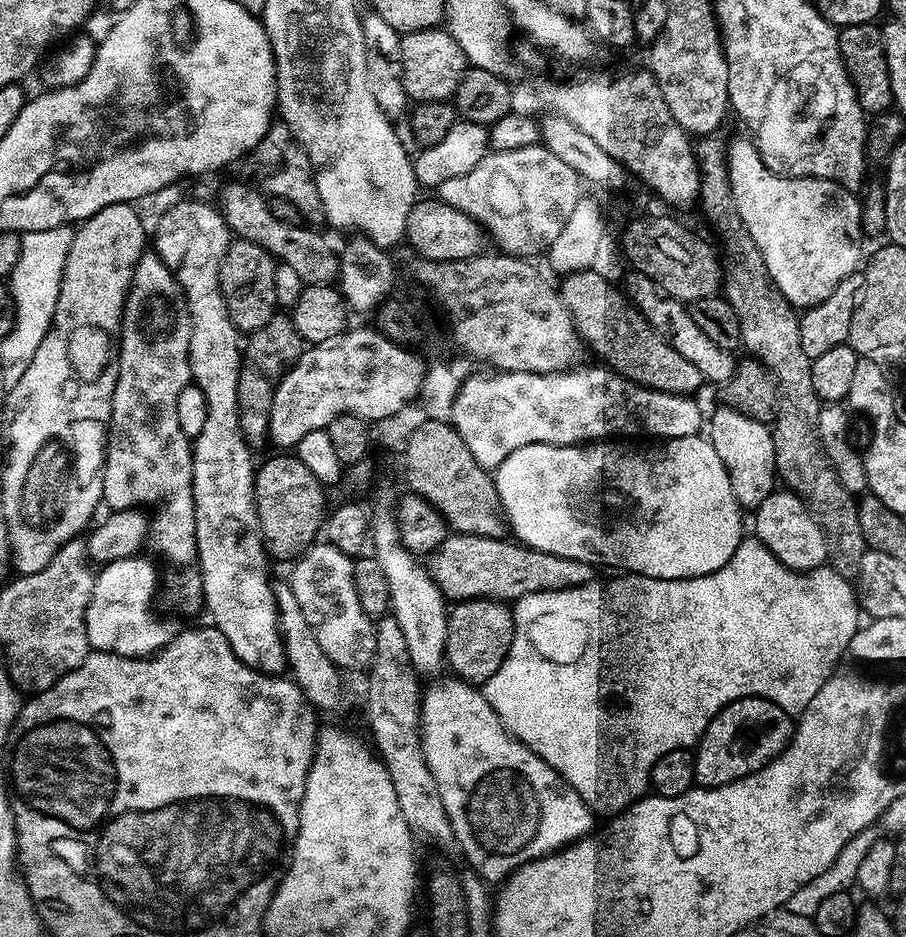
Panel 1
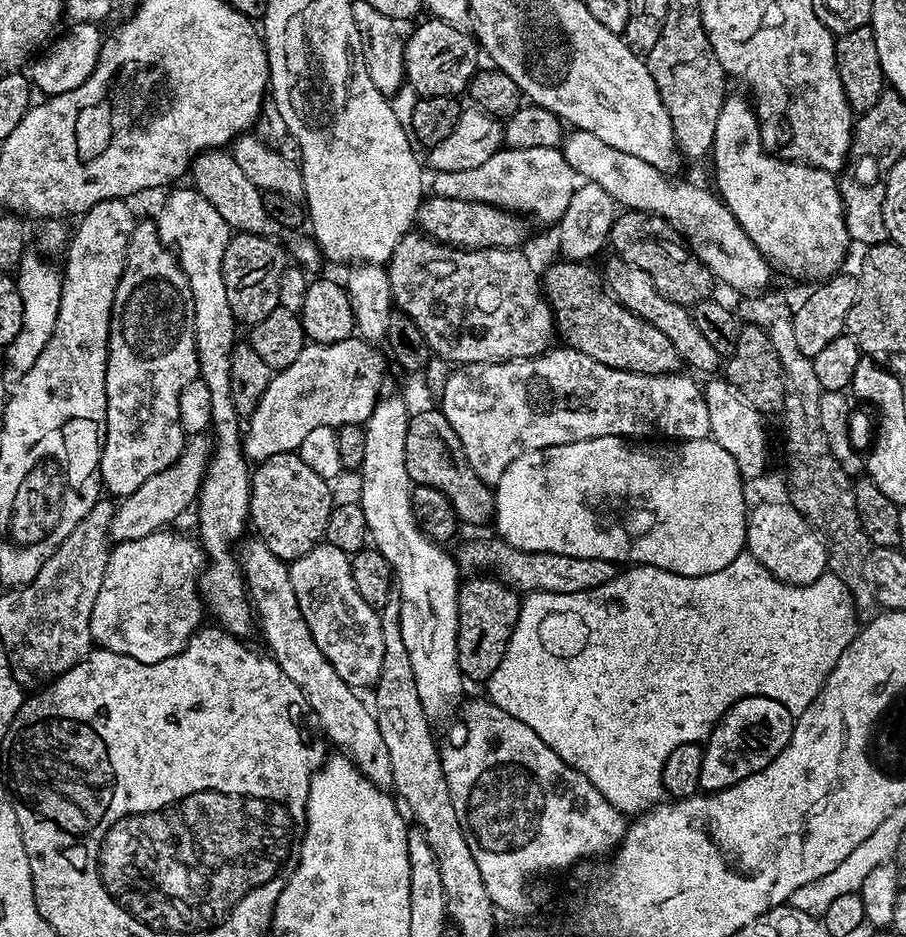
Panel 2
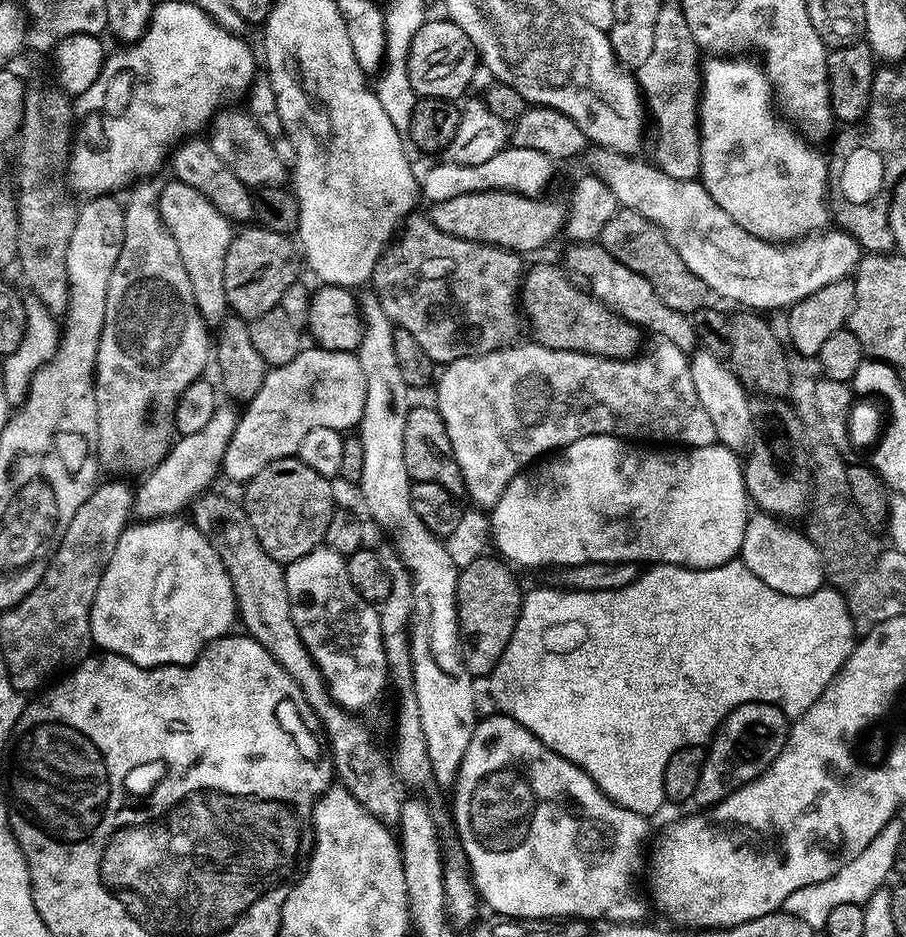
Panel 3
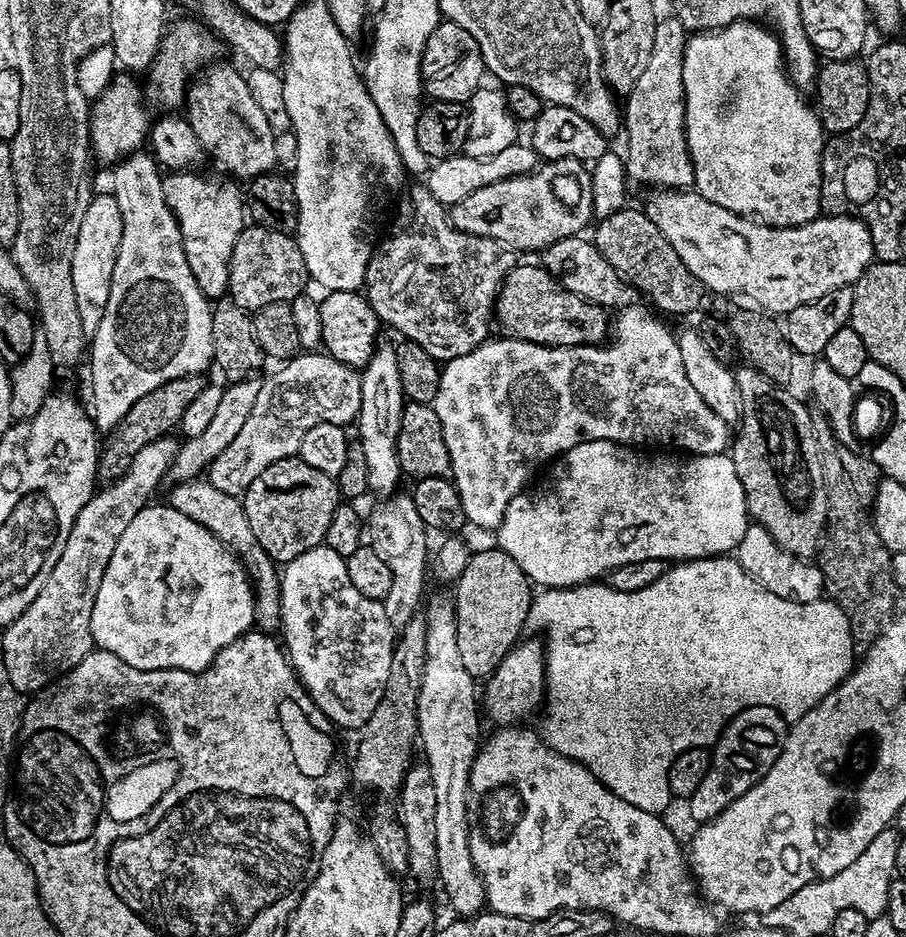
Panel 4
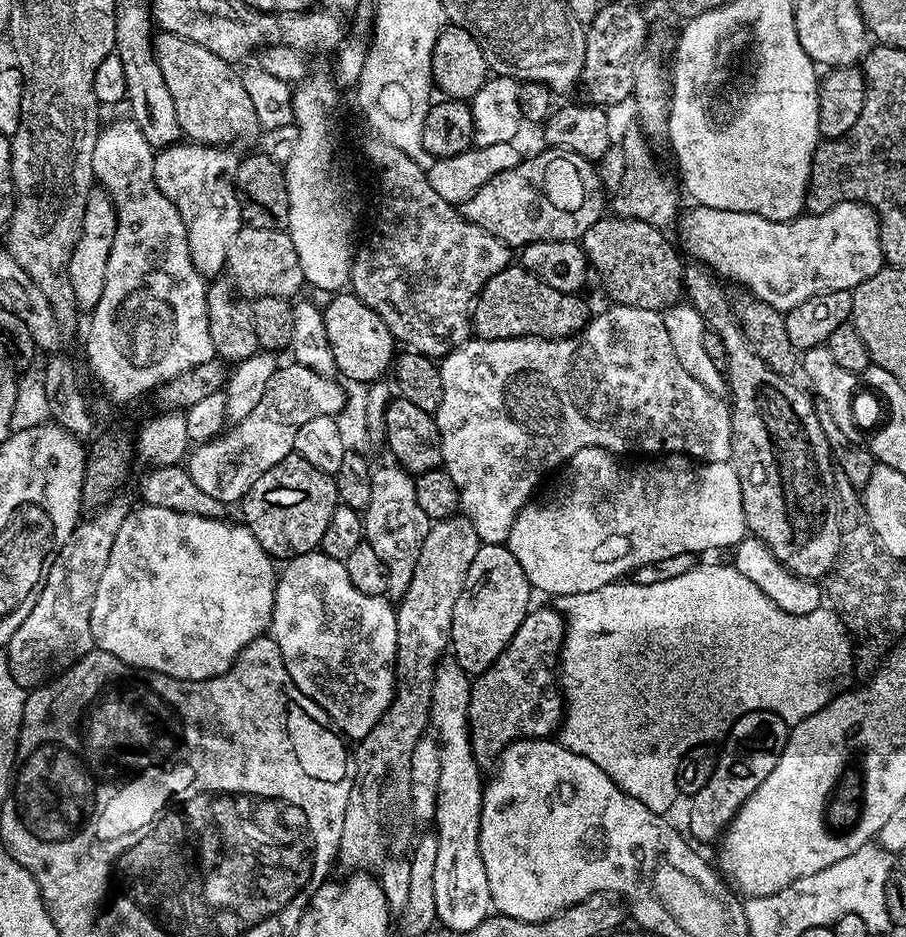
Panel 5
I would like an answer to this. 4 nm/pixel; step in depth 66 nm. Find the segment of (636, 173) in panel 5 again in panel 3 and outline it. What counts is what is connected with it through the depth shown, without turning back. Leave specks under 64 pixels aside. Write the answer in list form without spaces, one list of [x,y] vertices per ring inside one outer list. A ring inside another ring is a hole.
[[[661,3],[658,10],[658,26],[654,26],[654,50],[650,50],[650,58],[635,69],[636,83],[639,84],[644,97],[647,115],[656,123],[656,141],[652,144],[651,163],[670,178],[694,180],[700,174],[700,93],[702,91],[702,50],[694,42],[690,34],[690,26],[686,26],[684,9],[679,3]]]

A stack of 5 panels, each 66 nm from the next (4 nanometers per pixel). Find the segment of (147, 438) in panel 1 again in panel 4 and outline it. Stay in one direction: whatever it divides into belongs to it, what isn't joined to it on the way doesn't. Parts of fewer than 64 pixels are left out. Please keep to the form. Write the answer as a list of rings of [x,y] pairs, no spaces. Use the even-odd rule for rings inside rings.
[[[137,150],[125,156],[111,170],[111,195],[118,202],[118,210],[122,210],[122,246],[118,246],[118,258],[114,262],[114,278],[110,282],[110,298],[106,298],[106,314],[102,314],[102,322],[98,322],[98,330],[90,337],[90,356],[92,352],[92,408],[90,415],[99,431],[104,434],[111,433],[118,426],[118,422],[142,394],[150,394],[150,390],[158,390],[166,382],[183,376],[198,376],[207,373],[207,368],[213,367],[214,330],[212,329],[213,305],[207,296],[198,290],[198,282],[194,282],[194,274],[190,274],[190,265],[186,263],[186,252],[182,250],[182,236],[174,214],[166,206],[166,198],[162,194],[162,172],[154,163],[153,157],[147,151]]]

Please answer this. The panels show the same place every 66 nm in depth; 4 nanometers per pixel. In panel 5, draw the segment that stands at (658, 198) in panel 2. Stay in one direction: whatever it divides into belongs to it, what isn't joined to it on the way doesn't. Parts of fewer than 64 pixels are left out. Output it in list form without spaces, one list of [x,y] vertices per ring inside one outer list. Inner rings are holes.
[[[844,200],[841,204],[835,204],[830,210],[825,212],[817,212],[815,214],[801,214],[795,216],[793,220],[771,220],[770,218],[762,218],[758,214],[750,214],[749,212],[735,212],[734,210],[718,210],[710,206],[692,206],[688,213],[681,215],[678,220],[678,229],[680,228],[679,243],[684,243],[683,251],[692,255],[693,261],[699,262],[707,266],[711,271],[715,272],[717,277],[723,278],[725,281],[737,280],[741,289],[750,291],[755,294],[762,302],[766,302],[770,306],[774,306],[780,312],[788,312],[794,306],[798,306],[802,302],[806,302],[810,298],[814,298],[823,292],[847,292],[857,288],[863,280],[870,278],[874,274],[878,274],[880,269],[885,267],[885,259],[882,254],[881,243],[879,241],[880,217],[877,216],[875,209],[868,207],[866,204],[857,203],[854,200]]]

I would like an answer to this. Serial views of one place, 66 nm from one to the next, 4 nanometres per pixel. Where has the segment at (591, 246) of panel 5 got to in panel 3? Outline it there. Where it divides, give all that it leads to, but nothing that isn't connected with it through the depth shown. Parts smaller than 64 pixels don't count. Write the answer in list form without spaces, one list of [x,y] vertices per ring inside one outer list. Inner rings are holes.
[[[620,208],[606,222],[598,242],[607,252],[614,254],[614,258],[618,258],[622,266],[630,266],[630,270],[642,274],[642,278],[646,278],[646,282],[654,286],[654,294],[658,294],[658,298],[662,298],[666,306],[685,314],[705,307],[707,300],[704,299],[709,299],[710,296],[708,287],[689,270],[682,258],[678,258],[678,250],[670,246],[664,231],[654,226],[654,222],[642,218],[642,214],[632,212],[628,208]]]

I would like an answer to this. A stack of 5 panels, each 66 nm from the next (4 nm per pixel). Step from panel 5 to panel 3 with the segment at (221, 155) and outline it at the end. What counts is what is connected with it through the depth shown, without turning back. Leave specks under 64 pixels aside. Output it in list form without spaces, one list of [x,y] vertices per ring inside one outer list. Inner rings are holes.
[[[171,182],[158,192],[158,203],[162,222],[166,230],[178,242],[178,254],[182,254],[182,266],[190,274],[190,290],[194,290],[194,302],[200,311],[200,317],[209,326],[219,326],[229,315],[225,279],[226,250],[234,235],[230,221],[203,197],[194,187],[179,182]]]

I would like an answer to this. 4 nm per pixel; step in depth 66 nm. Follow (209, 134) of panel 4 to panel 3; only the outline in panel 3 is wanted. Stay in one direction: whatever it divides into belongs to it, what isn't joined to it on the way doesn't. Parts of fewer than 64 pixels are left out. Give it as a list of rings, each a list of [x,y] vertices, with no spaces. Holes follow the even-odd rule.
[[[218,111],[210,124],[210,143],[214,153],[222,158],[222,162],[230,168],[231,173],[240,178],[247,188],[259,190],[281,187],[289,179],[290,168],[289,165],[284,165],[287,164],[285,157],[278,155],[273,137],[266,135],[247,111],[226,111]]]

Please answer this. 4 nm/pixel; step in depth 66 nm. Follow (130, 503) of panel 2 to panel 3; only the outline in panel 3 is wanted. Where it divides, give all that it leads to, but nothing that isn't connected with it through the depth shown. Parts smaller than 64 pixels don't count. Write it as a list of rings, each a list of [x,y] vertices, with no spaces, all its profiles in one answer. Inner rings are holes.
[[[231,403],[217,405],[212,418],[205,428],[197,433],[180,436],[172,445],[166,458],[145,473],[134,492],[133,513],[143,521],[160,519],[164,516],[177,515],[183,507],[191,505],[197,496],[203,495],[210,487],[210,482],[221,471],[228,440],[237,428],[239,411]]]

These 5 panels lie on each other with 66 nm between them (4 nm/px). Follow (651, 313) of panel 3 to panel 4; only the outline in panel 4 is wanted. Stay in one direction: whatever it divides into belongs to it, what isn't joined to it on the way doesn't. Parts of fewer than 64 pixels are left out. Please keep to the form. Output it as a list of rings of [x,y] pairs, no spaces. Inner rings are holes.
[[[581,234],[562,238],[554,242],[549,248],[543,249],[539,253],[539,263],[556,279],[566,290],[586,298],[591,304],[597,304],[598,307],[605,310],[623,310],[633,307],[637,303],[638,293],[634,285],[618,274],[606,258],[597,250],[595,243],[591,239],[587,240],[587,235]]]

